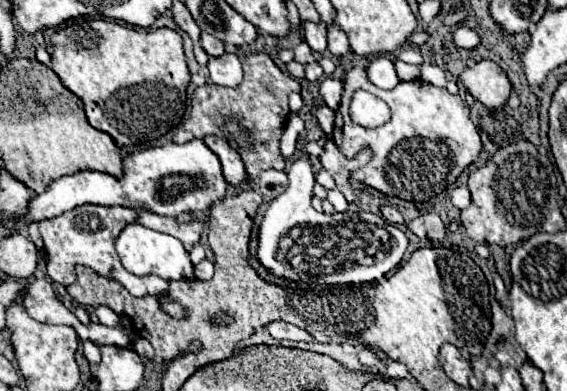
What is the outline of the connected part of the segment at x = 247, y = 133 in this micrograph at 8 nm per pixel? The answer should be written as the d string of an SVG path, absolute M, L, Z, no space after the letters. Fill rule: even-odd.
M255 52L241 58L243 82L235 88L223 88L217 84L203 84L193 92L193 110L183 128L175 134L175 142L183 144L195 138L219 136L227 140L243 158L251 180L259 178L263 170L285 170L285 158L281 156L279 142L289 116L287 96L299 92L301 86L289 74L281 72L267 52ZM243 138L243 142L241 142ZM243 144L243 146L239 146Z

